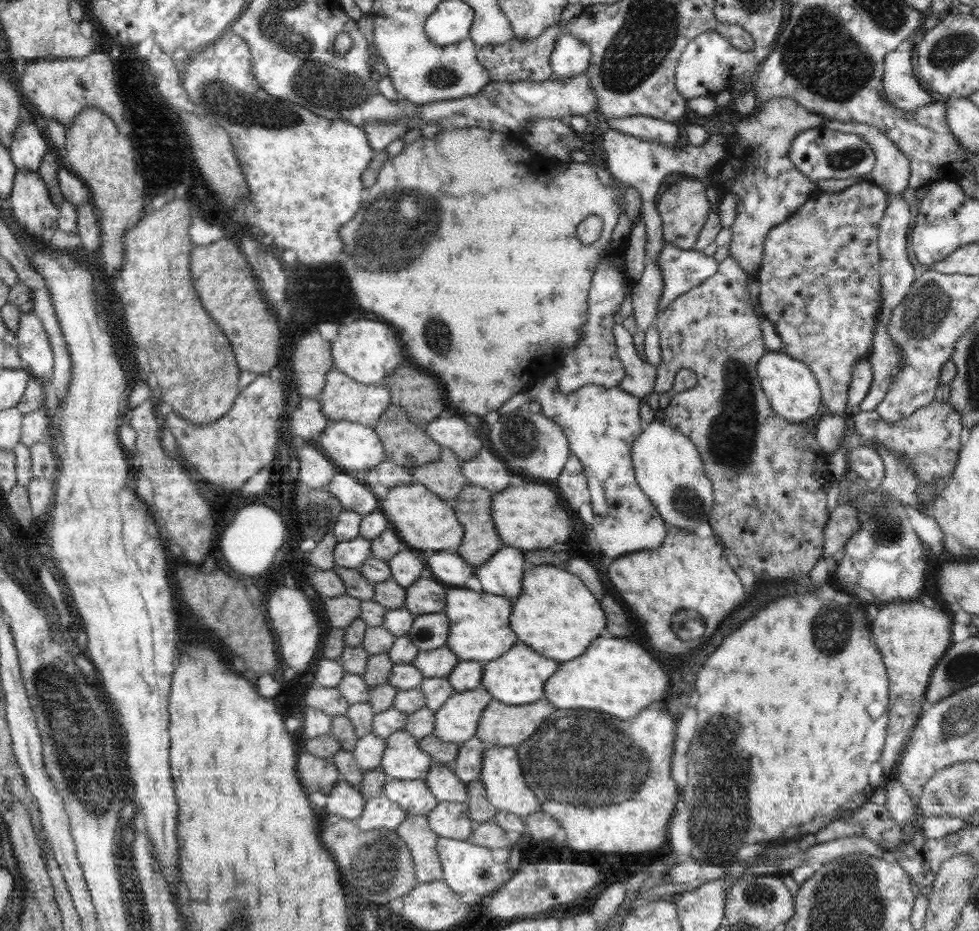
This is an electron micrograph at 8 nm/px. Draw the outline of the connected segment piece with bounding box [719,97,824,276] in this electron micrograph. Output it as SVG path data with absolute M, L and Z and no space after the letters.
M772 97L772 100L768 100L768 104L758 106L752 116L743 117L736 124L735 134L738 135L736 144L730 143L728 140L728 156L719 169L719 186L726 193L734 193L738 197L738 203L734 223L730 227L732 242L727 246L730 248L729 255L731 254L737 260L740 268L749 275L755 276L759 271L768 231L773 226L783 223L788 217L792 217L800 205L803 205L813 194L818 192L816 184L794 167L794 163L788 158L788 151L792 148L792 140L798 134L820 127L823 120L822 116L808 112L798 102L790 100L790 97Z

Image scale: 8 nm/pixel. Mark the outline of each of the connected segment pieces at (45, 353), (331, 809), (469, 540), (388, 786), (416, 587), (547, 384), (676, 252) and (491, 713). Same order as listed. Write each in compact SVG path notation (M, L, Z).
M31 311L21 313L15 334L16 349L25 361L25 369L34 377L42 378L53 373L53 352L41 320Z
M340 779L331 788L324 811L328 815L337 814L343 819L354 821L362 814L366 800L358 789Z
M468 484L457 494L457 498L450 502L456 518L464 529L462 542L458 546L456 553L474 568L486 562L498 549L504 546L492 520L492 495L493 493L490 490Z
M390 779L384 784L382 795L410 816L427 816L439 803L424 780Z
M419 579L406 587L406 604L403 607L414 616L443 612L447 590L448 586L436 579Z
M551 367L541 378L529 382L526 394L532 400L540 403L543 415L552 419L562 429L569 442L571 454L577 456L583 466L583 473L592 496L594 521L592 526L596 532L596 540L600 544L602 554L608 558L620 558L620 555L639 550L654 550L662 546L668 531L668 524L658 514L657 508L650 502L644 491L638 486L635 468L631 459L632 445L643 431L643 421L640 420L641 399L626 394L618 386L606 388L597 385L587 385L572 394L562 394L558 388L558 378Z
M664 244L659 254L659 267L664 281L658 313L691 288L700 286L718 268L719 262L703 252L684 250L674 244Z
M544 698L530 704L518 706L510 706L499 700L492 699L480 715L475 738L491 746L518 746L522 741L534 736L534 732L540 728L541 724L544 724L544 720L556 709L558 709L557 706Z

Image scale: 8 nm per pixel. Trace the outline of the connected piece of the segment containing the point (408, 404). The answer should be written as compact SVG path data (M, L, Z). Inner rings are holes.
M396 367L381 384L390 391L391 404L404 408L418 426L432 422L446 408L443 385L412 368Z

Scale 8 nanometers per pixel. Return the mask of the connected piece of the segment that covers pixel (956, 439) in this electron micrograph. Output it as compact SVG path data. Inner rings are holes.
M934 399L925 407L913 412L909 418L905 416L900 422L892 424L882 419L876 411L859 411L854 416L855 430L868 444L882 445L909 460L909 465L916 471L919 484L934 484L939 488L943 480L954 472L957 466L958 453L962 449L960 433L963 424L959 412L948 401Z

